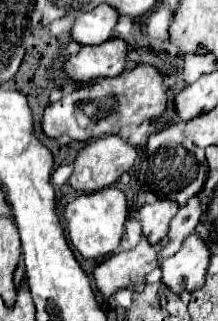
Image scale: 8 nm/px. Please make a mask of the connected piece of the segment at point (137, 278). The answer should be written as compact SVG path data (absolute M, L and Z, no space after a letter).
M142 239L134 249L120 251L98 263L92 271L92 277L102 299L108 301L120 289L140 293L146 285L144 277L158 267L158 249L158 245L150 245L146 239Z

